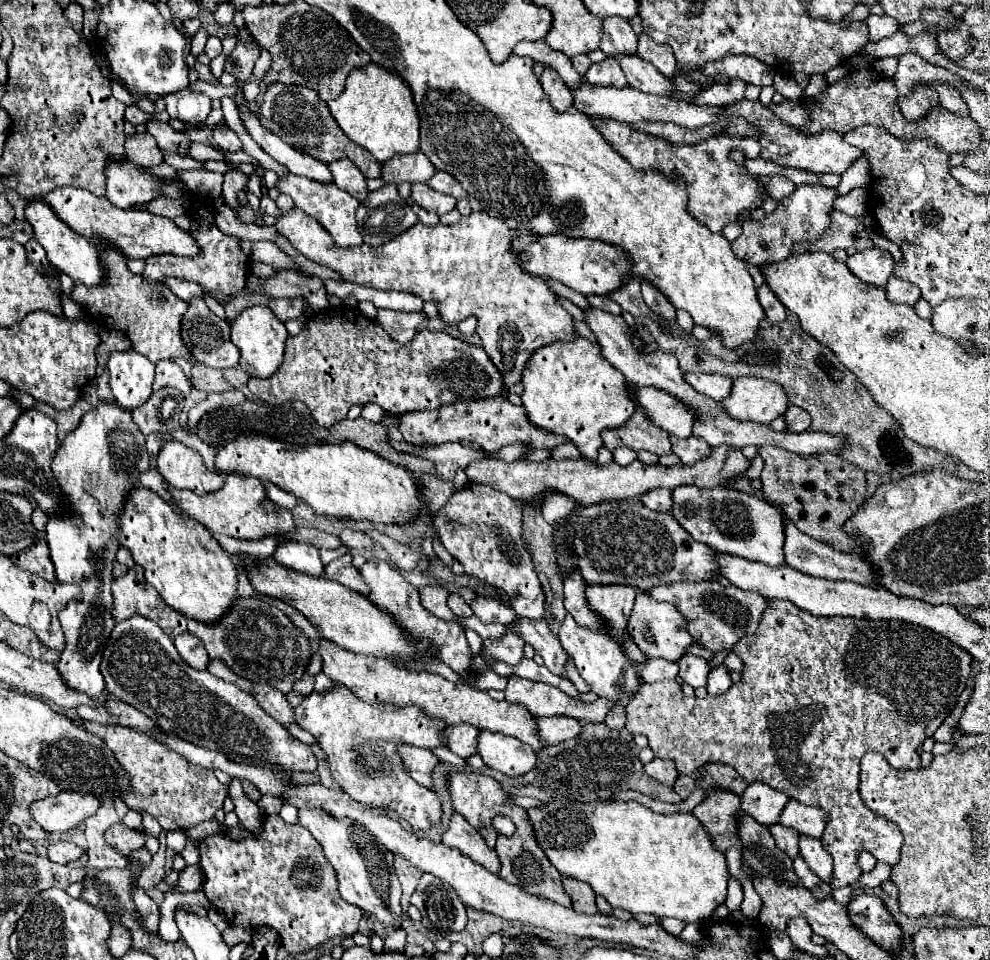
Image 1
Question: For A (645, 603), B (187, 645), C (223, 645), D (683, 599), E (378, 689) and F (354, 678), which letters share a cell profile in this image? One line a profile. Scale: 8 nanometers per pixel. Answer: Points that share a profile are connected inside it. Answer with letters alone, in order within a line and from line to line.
A
B
C
D
E F

